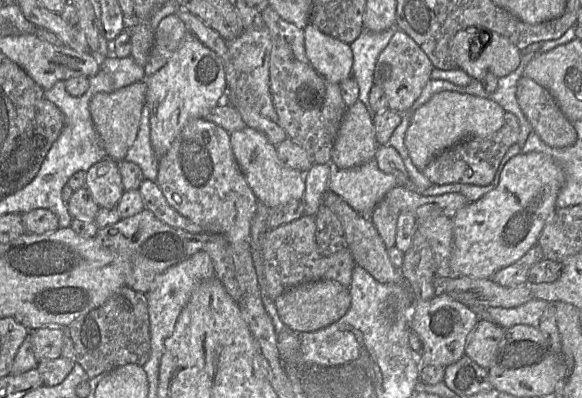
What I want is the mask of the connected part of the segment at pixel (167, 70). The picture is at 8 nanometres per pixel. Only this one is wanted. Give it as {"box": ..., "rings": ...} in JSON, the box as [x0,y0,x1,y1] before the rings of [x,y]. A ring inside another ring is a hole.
{"box":[143,32,227,159],"rings":[[[188,32],[167,63],[156,73],[143,78],[147,86],[146,103],[150,109],[150,139],[157,159],[164,156],[184,127],[193,119],[205,118],[209,111],[223,102],[227,95],[224,62],[213,50]]]}

